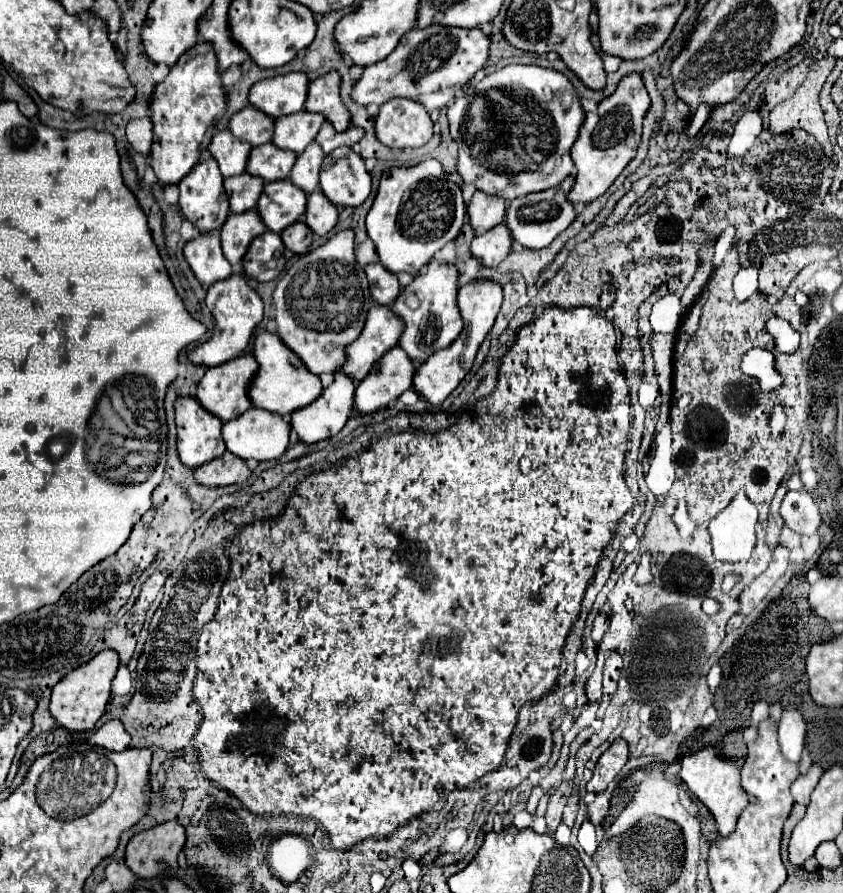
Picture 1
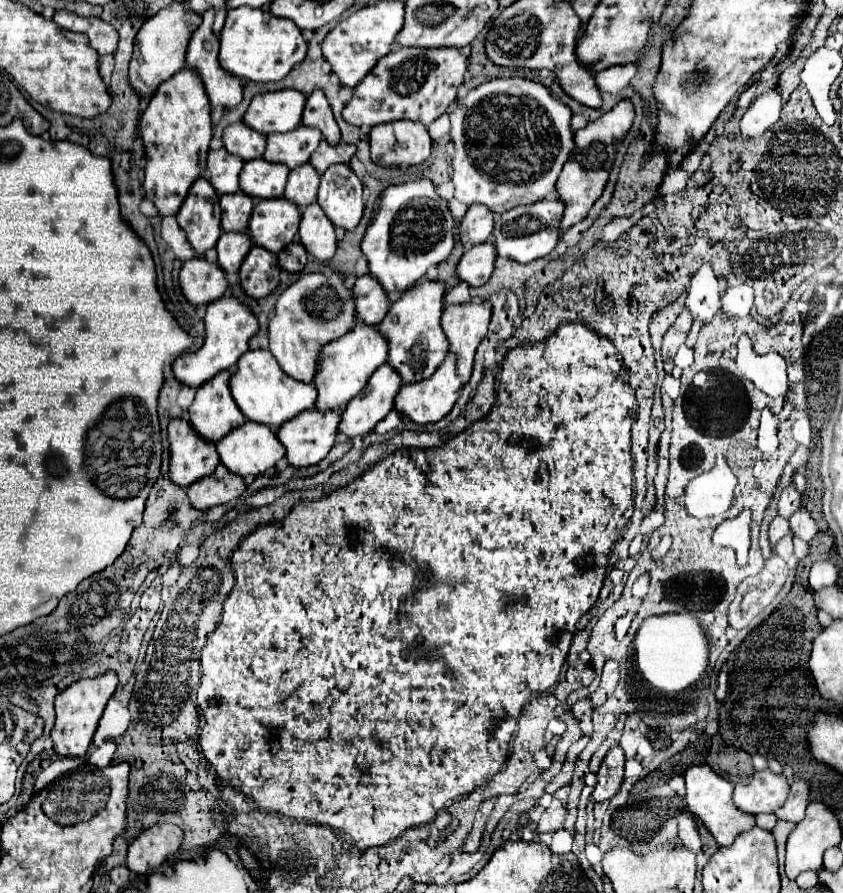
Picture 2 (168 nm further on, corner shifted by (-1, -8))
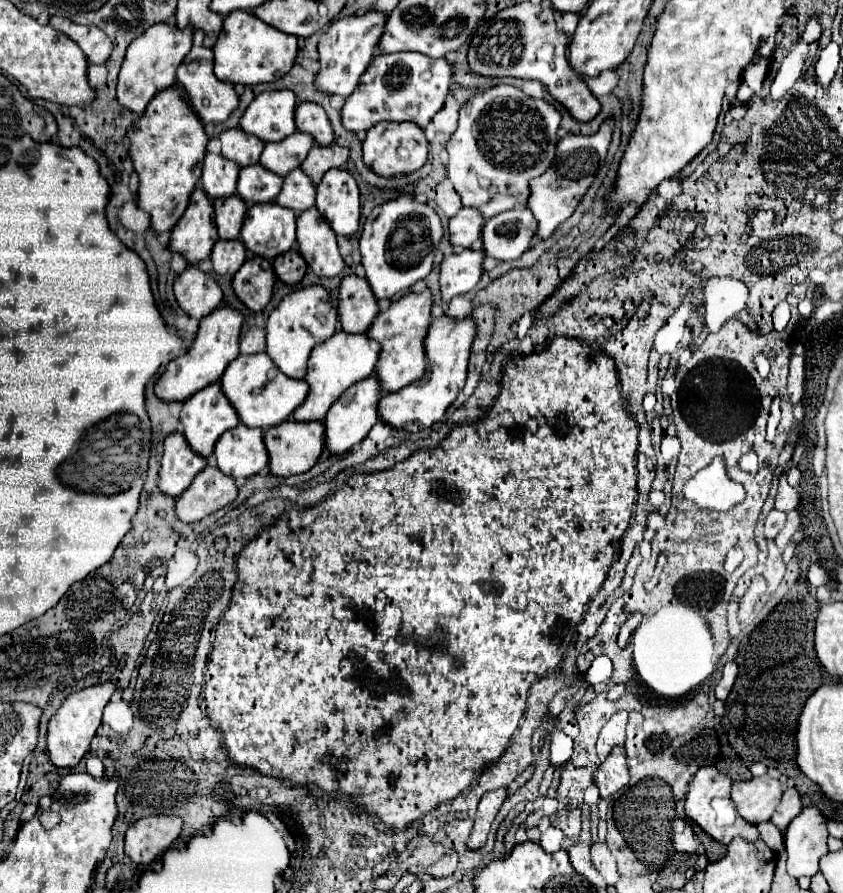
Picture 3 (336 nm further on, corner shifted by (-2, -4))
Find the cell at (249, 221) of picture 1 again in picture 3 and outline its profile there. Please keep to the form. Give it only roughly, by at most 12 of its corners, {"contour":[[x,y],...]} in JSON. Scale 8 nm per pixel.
{"contour":[[218,240],[210,256],[214,272],[232,278],[246,262],[240,240]]}

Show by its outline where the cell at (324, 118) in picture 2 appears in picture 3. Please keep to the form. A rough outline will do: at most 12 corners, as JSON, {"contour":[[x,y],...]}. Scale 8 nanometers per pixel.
{"contour":[[300,102],[296,128],[322,146],[334,142],[334,130],[324,108]]}

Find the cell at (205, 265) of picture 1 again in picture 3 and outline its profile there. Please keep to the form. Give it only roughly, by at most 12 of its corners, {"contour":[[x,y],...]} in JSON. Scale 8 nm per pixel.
{"contour":[[196,264],[178,274],[174,294],[192,318],[222,304],[218,282]]}

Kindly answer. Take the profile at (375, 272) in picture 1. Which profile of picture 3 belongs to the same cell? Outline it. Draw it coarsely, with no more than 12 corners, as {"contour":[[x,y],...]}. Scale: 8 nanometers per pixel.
{"contour":[[356,274],[342,280],[342,330],[366,332],[378,314],[370,284]]}

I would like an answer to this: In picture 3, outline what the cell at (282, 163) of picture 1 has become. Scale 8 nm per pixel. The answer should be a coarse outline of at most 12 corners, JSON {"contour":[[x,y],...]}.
{"contour":[[260,164],[240,170],[238,196],[272,202],[282,178]]}

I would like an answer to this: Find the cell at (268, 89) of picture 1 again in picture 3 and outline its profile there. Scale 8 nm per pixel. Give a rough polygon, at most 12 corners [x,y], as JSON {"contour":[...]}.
{"contour":[[262,92],[240,128],[264,142],[296,132],[296,94]]}

